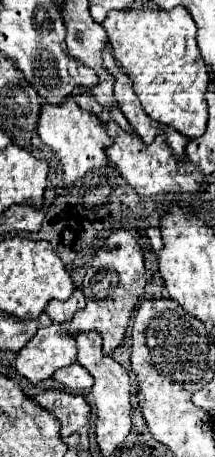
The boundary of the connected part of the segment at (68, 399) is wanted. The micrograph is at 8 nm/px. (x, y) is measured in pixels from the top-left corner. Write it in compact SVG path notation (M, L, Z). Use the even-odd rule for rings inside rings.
M45 390L39 394L39 406L53 412L61 422L61 436L89 432L91 428L91 408L83 396L63 390Z

